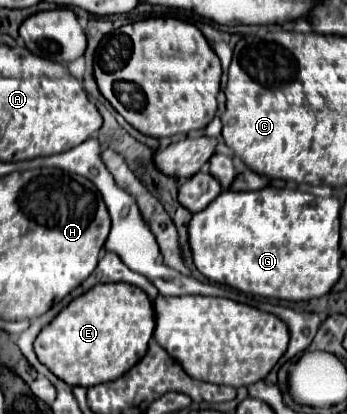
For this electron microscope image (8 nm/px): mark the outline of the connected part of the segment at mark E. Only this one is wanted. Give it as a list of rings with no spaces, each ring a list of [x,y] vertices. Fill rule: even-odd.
[[[95,285],[87,293],[73,299],[65,309],[61,309],[59,315],[41,329],[33,347],[37,359],[61,381],[65,381],[71,387],[75,385],[93,387],[99,383],[113,381],[121,377],[125,371],[129,371],[145,355],[147,343],[153,337],[151,335],[153,329],[155,329],[153,305],[149,297],[141,293],[141,289],[133,289],[133,285]]]

